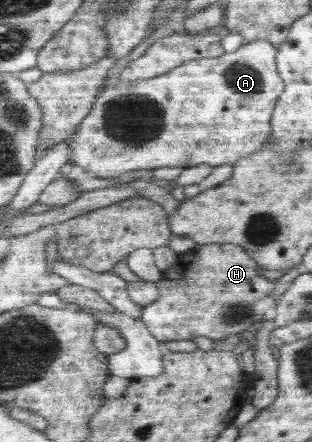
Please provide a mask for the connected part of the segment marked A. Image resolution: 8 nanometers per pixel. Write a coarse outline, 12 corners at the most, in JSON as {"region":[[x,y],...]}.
{"region":[[268,40],[105,81],[68,161],[233,166],[284,82]]}

